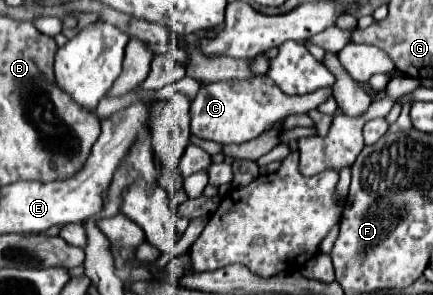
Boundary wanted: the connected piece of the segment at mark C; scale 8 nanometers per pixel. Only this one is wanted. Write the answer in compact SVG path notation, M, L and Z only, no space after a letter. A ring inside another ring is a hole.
M267 76L211 82L203 86L191 102L191 134L217 144L243 144L257 138L291 114L303 114L317 108L323 100L327 100L327 96L331 96L331 88L321 88L319 92L307 96L283 96L283 92L279 92L279 88L275 88Z

